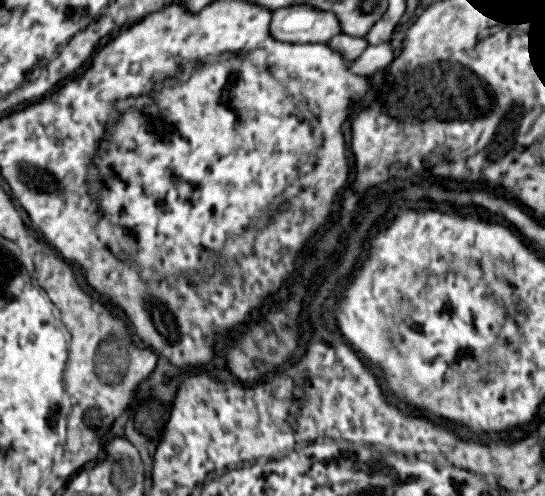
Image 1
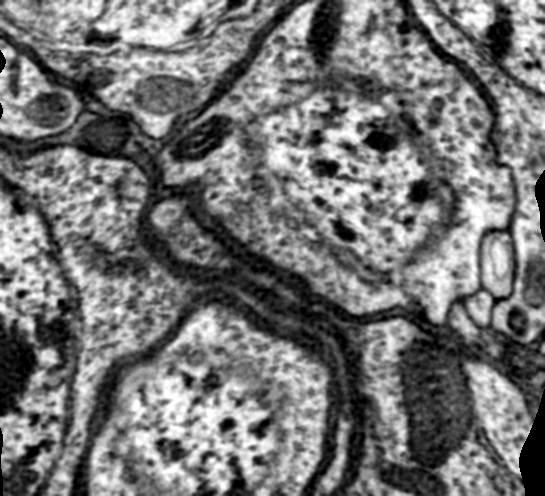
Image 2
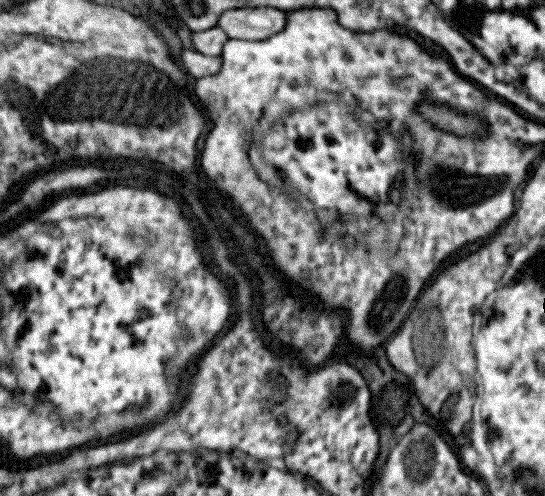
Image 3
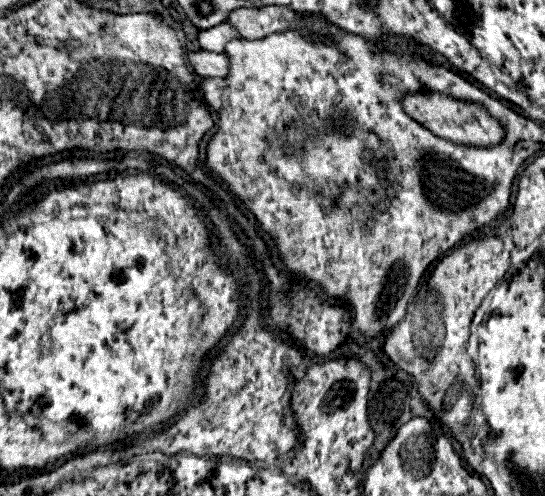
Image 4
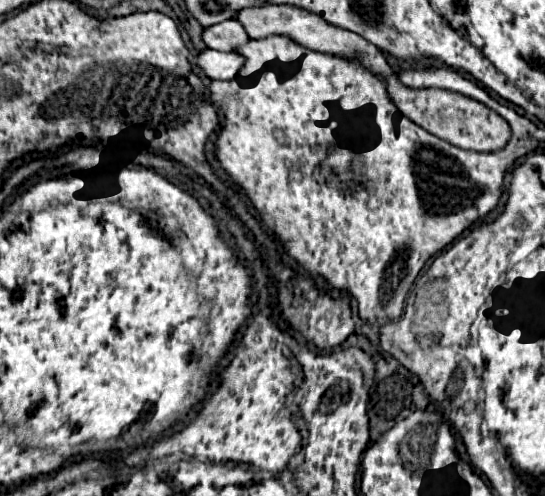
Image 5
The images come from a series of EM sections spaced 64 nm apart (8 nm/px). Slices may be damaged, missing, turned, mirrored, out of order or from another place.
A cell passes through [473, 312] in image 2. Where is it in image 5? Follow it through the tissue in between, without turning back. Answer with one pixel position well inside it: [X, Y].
[224, 37]

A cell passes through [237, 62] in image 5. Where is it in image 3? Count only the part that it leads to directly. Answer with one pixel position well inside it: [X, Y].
[197, 65]

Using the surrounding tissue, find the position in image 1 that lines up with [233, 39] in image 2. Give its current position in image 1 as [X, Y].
[62, 277]

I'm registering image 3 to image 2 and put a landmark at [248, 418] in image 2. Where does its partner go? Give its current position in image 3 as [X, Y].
[103, 281]

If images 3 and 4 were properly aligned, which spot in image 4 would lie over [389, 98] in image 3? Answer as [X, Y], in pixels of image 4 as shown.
[389, 98]

